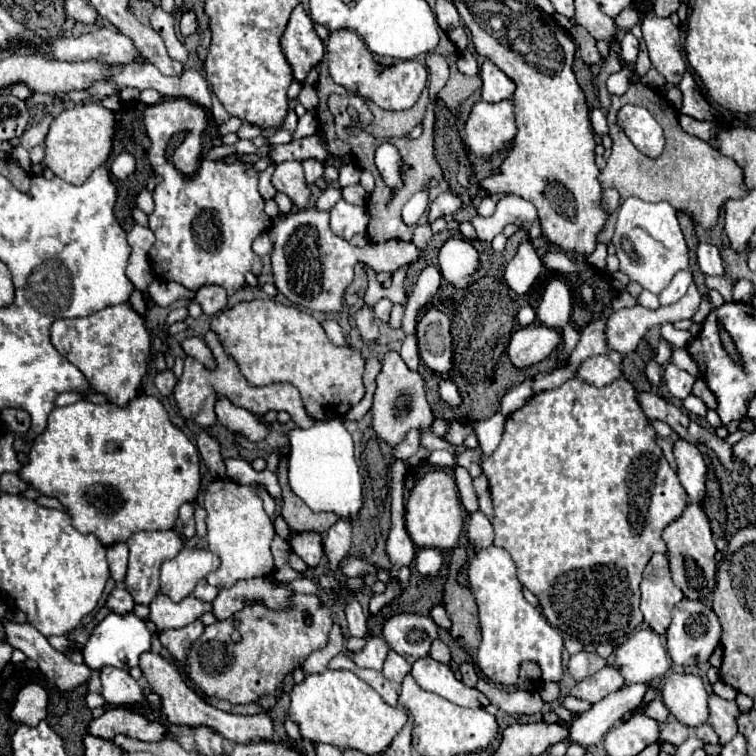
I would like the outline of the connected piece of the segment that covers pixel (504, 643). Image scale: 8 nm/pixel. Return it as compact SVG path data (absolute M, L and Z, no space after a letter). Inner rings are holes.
M488 547L476 553L468 569L470 589L478 603L482 641L478 647L478 667L494 683L514 685L524 659L536 661L544 681L560 681L562 677L562 633L552 627L546 617L522 597L522 585L516 577L512 557L500 547Z

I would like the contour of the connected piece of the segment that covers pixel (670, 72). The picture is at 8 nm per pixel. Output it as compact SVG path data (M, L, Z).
M650 15L642 21L642 33L654 69L670 85L680 85L682 75L686 71L680 29L668 17Z

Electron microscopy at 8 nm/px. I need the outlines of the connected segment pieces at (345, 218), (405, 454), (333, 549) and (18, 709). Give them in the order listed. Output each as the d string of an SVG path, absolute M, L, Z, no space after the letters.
M340 199L330 211L330 227L342 239L352 239L368 227L368 211L364 205L352 205Z
M410 431L410 435L406 435L406 439L394 449L394 457L396 459L408 459L418 451L420 445L420 437L416 431Z
M340 519L338 523L334 523L322 539L324 555L328 559L328 567L334 575L338 573L340 563L348 557L350 541L352 541L352 533L350 533L350 523L346 523L346 519Z
M30 683L30 685L20 687L16 705L10 711L10 717L12 717L12 721L16 721L20 725L36 727L46 715L46 705L48 705L46 691L40 685Z

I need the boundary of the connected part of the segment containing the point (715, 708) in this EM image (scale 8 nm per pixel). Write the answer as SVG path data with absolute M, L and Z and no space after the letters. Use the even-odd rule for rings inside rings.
M712 693L708 697L708 709L710 709L708 723L712 725L712 729L720 737L720 745L728 743L738 733L736 715L740 713L740 709L738 709L736 701L726 701L726 699L720 699L718 695Z

